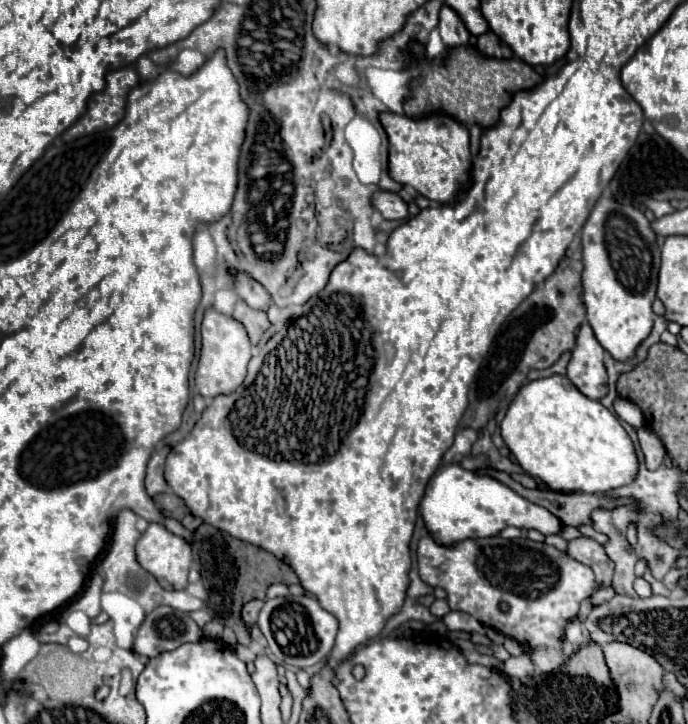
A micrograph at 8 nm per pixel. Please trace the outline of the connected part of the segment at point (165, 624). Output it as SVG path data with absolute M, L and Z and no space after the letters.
M158 606L144 618L134 640L134 652L154 658L166 650L176 650L186 642L200 640L202 630L186 612L170 606Z

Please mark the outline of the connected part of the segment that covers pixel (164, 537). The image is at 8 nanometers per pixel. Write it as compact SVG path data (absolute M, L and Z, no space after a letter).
M150 524L136 544L138 564L150 572L164 590L184 590L188 586L188 570L192 564L192 548L180 536L168 532L162 524Z

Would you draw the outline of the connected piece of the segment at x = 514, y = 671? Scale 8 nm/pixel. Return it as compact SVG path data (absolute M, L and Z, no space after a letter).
M526 654L518 656L518 658L508 658L504 662L504 672L510 676L516 676L520 680L524 680L526 676L530 676L534 672L534 664L530 664L530 658Z

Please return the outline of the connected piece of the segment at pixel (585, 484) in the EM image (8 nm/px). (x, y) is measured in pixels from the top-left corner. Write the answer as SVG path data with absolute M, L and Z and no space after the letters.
M550 376L542 380L528 382L520 388L512 400L502 424L502 438L518 464L532 476L548 484L556 492L610 492L620 486L630 484L638 474L638 458L628 432L622 428L620 420L604 408L598 400L584 396L566 376Z

